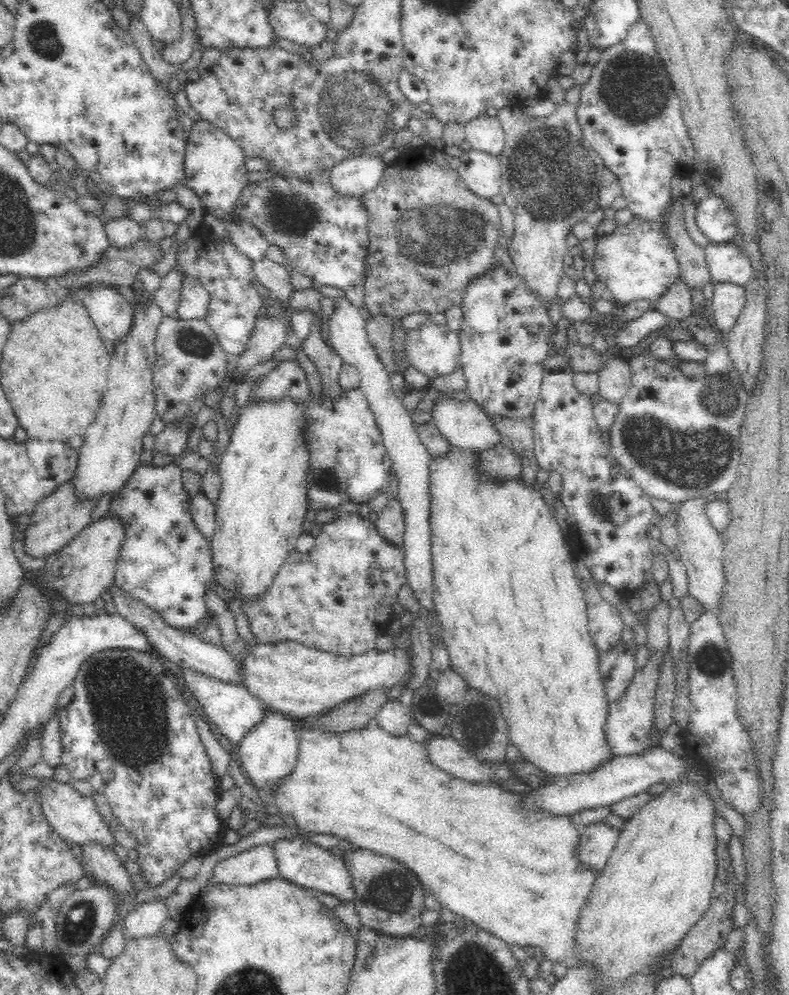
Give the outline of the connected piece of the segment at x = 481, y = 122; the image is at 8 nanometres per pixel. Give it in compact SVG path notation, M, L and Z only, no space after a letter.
M486 112L469 120L465 125L465 140L474 150L479 150L494 156L500 156L505 147L505 132L496 116L491 117Z

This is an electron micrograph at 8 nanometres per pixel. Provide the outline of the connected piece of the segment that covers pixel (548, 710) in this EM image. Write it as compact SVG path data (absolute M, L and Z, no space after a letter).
M452 447L452 452L446 456L446 458L440 458L431 460L430 464L430 496L431 496L431 507L430 507L430 529L431 529L431 561L432 561L432 572L433 572L433 604L435 606L434 611L437 615L436 623L439 623L442 626L443 630L443 640L445 642L445 646L447 651L449 652L450 657L450 668L456 671L466 683L466 686L470 689L474 689L478 691L478 693L482 693L482 695L486 695L486 697L490 697L490 699L494 698L494 701L498 701L498 710L502 713L502 717L504 717L504 721L506 721L506 728L508 729L508 739L510 739L510 744L514 744L518 750L520 750L520 754L524 756L525 761L532 763L538 771L542 771L542 773L546 773L547 775L552 776L553 778L556 775L573 775L573 774L590 774L593 773L594 770L601 767L601 764L612 760L616 757L616 754L612 754L609 742L607 741L605 735L605 726L608 718L609 711L609 700L607 699L605 693L605 686L602 682L602 677L600 674L600 660L599 654L600 651L597 649L595 645L594 639L589 631L589 620L587 617L587 604L585 603L585 598L583 595L583 590L579 586L579 581L576 582L576 577L581 575L581 570L572 570L570 568L570 572L572 572L572 582L570 582L570 572L568 572L568 568L564 568L564 564L568 562L568 550L564 548L564 538L562 538L562 532L557 524L552 511L550 508L544 503L544 499L541 496L540 490L536 490L526 483L522 483L522 481L518 479L509 480L506 482L497 482L495 485L492 481L488 481L487 483L480 483L474 474L475 463L477 462L478 456L476 453L471 452L470 450L459 450L458 448Z

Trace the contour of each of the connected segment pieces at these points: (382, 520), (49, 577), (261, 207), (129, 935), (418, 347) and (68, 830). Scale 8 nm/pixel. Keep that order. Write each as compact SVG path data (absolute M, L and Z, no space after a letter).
M397 495L388 498L386 508L378 514L378 520L376 520L378 533L394 544L403 544L406 519L404 519L404 511Z
M106 515L86 526L66 546L45 557L40 588L54 590L54 594L58 594L60 600L69 602L69 606L93 602L113 584L118 548L124 535L124 526L113 516Z
M316 168L308 174L302 174L302 176L296 176L295 172L273 172L268 171L268 178L256 184L248 184L243 190L238 200L234 202L234 206L230 208L230 212L224 214L224 219L229 222L230 227L238 226L240 223L246 223L254 229L258 229L260 234L270 243L276 245L282 249L282 253L286 257L285 267L290 271L296 271L302 276L310 278L310 280L316 285L330 285L337 289L346 290L349 286L364 286L366 278L365 262L369 253L370 239L369 239L369 214L366 210L363 195L362 194L341 194L332 187L332 181L330 180L330 168Z
M149 901L137 906L127 916L123 916L122 934L126 942L150 938L159 934L164 921L169 918L167 904L162 901Z
M428 321L416 330L406 331L405 353L409 363L416 370L428 376L430 383L435 378L445 377L458 369L461 361L461 342L459 333L448 328L447 323L434 323Z
M42 780L44 784L40 788L39 801L42 812L50 826L68 843L80 846L102 845L104 848L116 846L116 838L108 827L108 822L98 813L98 808L92 799L92 795L80 794L68 783L52 780Z

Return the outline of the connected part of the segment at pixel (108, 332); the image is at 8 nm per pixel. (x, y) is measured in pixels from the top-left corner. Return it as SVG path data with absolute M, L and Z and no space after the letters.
M100 286L73 292L88 309L99 335L116 346L129 333L134 306L116 288Z

